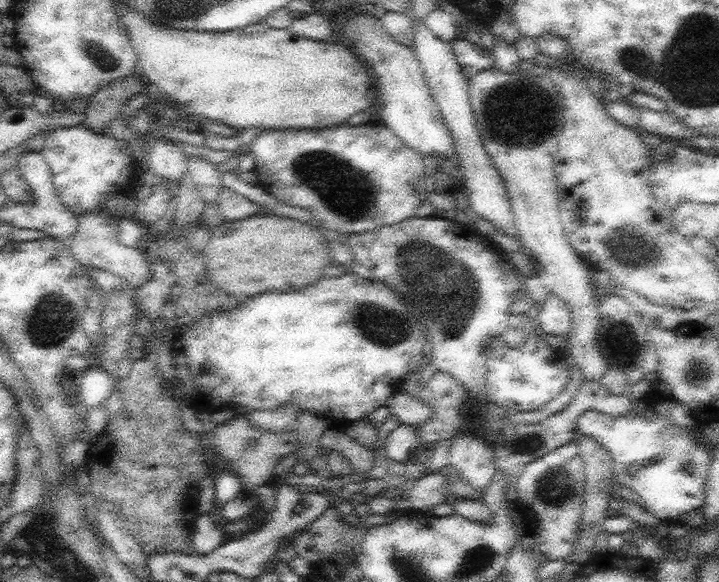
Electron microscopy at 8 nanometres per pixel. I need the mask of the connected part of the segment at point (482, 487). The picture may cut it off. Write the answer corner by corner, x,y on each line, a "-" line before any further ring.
470,430
454,436
454,440
451,441
449,467
456,469
465,483
474,486
481,493
482,500
485,498
487,486
492,482
497,472
492,446
486,444
480,436
472,436

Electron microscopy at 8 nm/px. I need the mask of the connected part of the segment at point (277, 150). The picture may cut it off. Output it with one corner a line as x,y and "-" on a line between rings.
384,122
355,126
346,123
328,128
259,129
247,152
254,154
253,170
256,170
258,186
284,204
309,210
329,232
356,235
398,224
416,214
420,205
427,202
432,187
424,173
423,154
406,144

